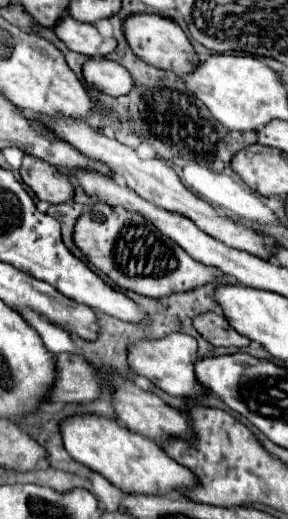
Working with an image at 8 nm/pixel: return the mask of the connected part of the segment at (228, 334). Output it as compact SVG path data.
M214 311L198 315L194 319L194 327L214 347L238 347L238 349L242 349L242 347L250 345L248 337L240 335L238 331L234 331L230 327L230 323L224 321L224 315L214 313Z

